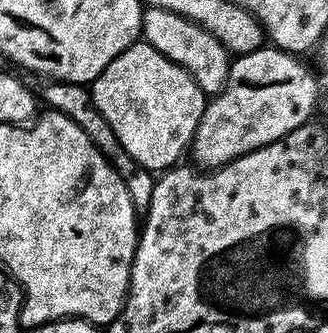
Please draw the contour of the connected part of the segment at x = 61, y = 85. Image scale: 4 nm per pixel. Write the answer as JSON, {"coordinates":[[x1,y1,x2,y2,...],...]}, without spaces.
{"coordinates":[[51,80,44,84,47,85,43,88,43,96,41,92,42,103,44,100,48,109,64,112,69,119,77,122,77,126,81,126,81,130,85,130,85,134,89,134,89,138,95,143,97,150,101,150,103,157,112,164,125,182,125,190,129,192,129,198,133,202,136,213,146,214,153,198,156,173,138,164,133,158,133,154,129,154,129,150,125,150,125,146,121,146,121,142,117,142,117,134,113,134,113,126,109,126,109,122,105,122,101,110,97,110,97,106,93,102,90,87,82,84,70,84,68,80]]}

